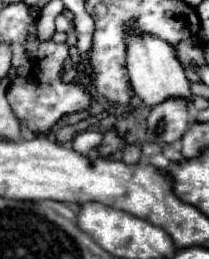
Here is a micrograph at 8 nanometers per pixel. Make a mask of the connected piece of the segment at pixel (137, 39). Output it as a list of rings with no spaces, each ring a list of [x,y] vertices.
[[[127,33],[125,45],[127,45],[127,71],[131,77],[131,87],[145,105],[155,107],[169,97],[187,97],[187,99],[191,97],[189,81],[183,73],[183,65],[179,63],[175,47],[171,47],[171,43],[159,39],[157,35]]]

